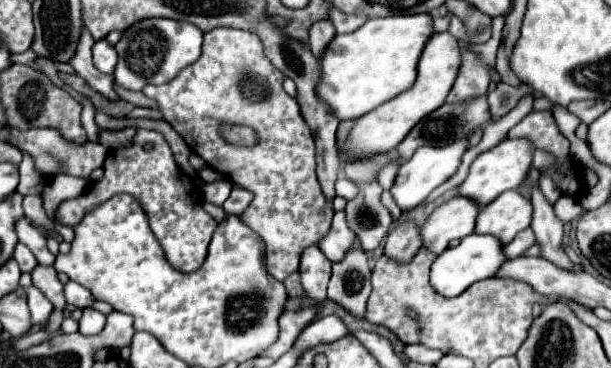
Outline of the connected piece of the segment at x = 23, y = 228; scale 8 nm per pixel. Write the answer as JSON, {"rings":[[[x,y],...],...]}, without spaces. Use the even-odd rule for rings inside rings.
{"rings":[[[22,216],[16,222],[16,236],[18,236],[18,240],[22,244],[26,244],[32,250],[32,254],[38,260],[38,264],[44,264],[44,266],[52,266],[54,264],[56,256],[48,252],[48,248],[46,248],[46,236],[38,228],[34,228],[26,216]]]}

